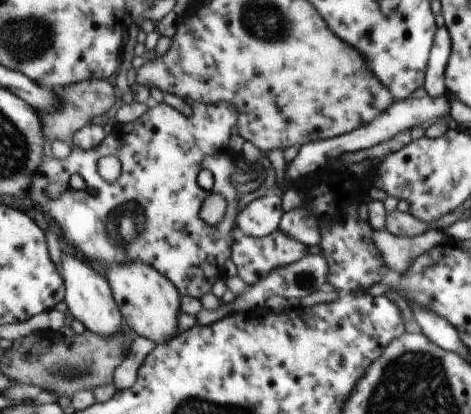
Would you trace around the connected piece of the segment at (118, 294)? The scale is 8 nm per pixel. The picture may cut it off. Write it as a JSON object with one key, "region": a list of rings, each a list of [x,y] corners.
{"region":[[[140,261],[107,265],[105,274],[115,304],[128,328],[155,344],[168,341],[176,330],[177,316],[182,312],[179,305],[181,294],[175,286],[155,268]]]}

